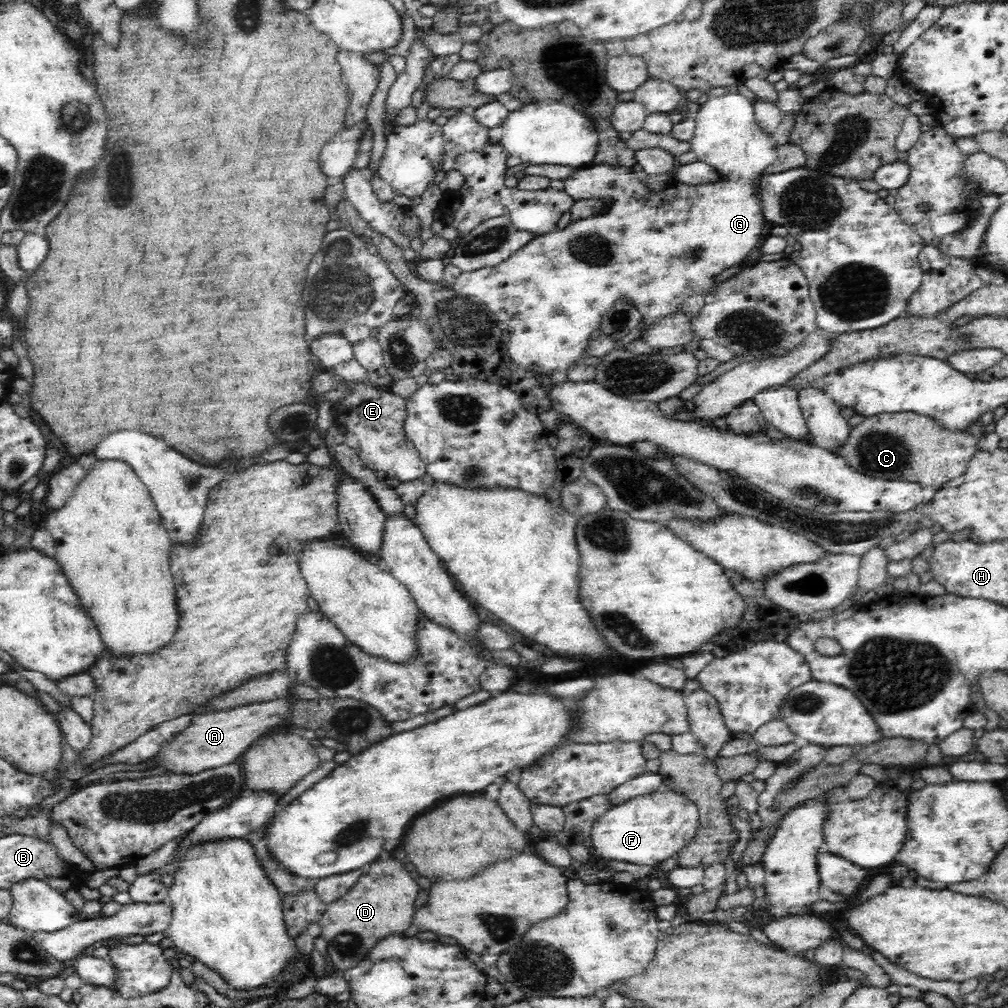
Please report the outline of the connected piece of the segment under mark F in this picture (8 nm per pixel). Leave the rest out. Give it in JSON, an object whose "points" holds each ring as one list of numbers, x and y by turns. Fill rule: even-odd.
{"points":[[663,788,612,805,592,825,591,842,596,854,638,866,658,866,694,842,700,823,700,809,686,795]]}

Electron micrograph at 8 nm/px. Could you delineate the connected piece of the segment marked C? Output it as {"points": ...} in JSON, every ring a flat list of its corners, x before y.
{"points":[[897,412,892,414,878,414,866,417,863,422,851,427,844,444,836,448,835,454,854,470,868,476,870,479,906,480,920,484,928,493,940,491,944,484,959,478,968,468,968,462,978,451,978,442,982,437,982,424,980,420,972,424,966,432,950,432,942,430,933,423,931,418,916,414,915,412]]}

